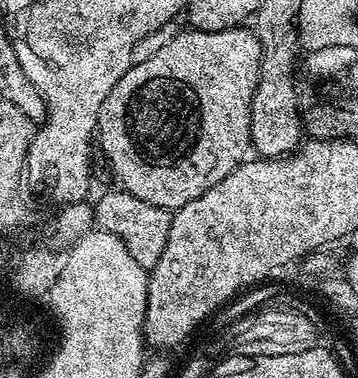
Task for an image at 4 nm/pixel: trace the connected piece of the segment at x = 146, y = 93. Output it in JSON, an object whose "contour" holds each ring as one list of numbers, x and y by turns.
{"contour":[[232,27,221,31,201,31,188,28,187,33,179,33,176,37,168,36,160,50,155,51,145,62,132,64,131,68,125,71,125,75,121,75,121,79,115,84,113,91,109,91,99,112,97,145,98,148,99,145,103,148,103,153,107,156,107,161,111,164,116,179,120,181,118,184,124,190,144,200,145,203,174,211,185,207,185,203,197,199,197,195,205,195,205,191,209,191,209,187,221,183,221,179,225,179,225,175,229,175,238,165,243,164,252,148,251,104,259,82,259,41,250,28,243,28,247,27]]}

